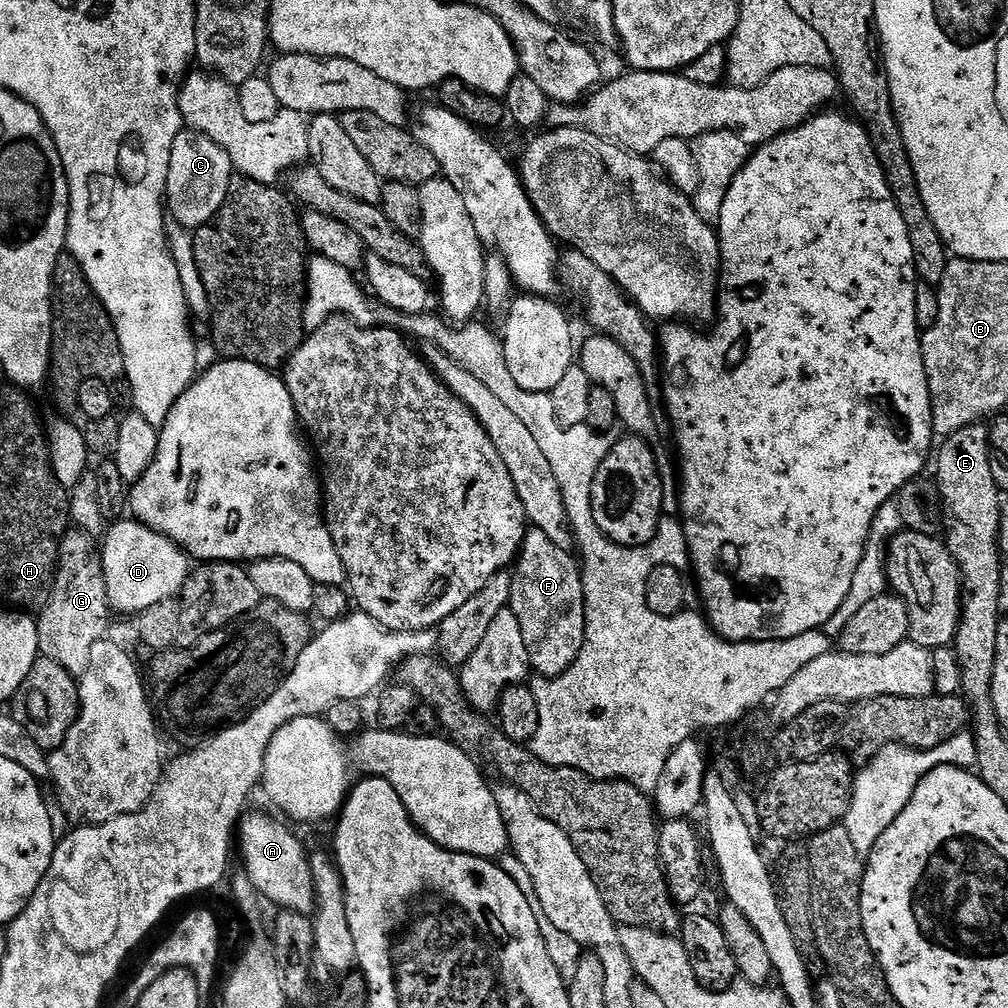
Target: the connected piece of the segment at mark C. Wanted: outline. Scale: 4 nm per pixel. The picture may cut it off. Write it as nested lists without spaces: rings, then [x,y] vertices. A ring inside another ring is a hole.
[[[184,130],[173,144],[169,166],[167,199],[170,212],[184,224],[207,224],[220,212],[233,191],[234,167],[230,154],[218,142],[199,130]]]

